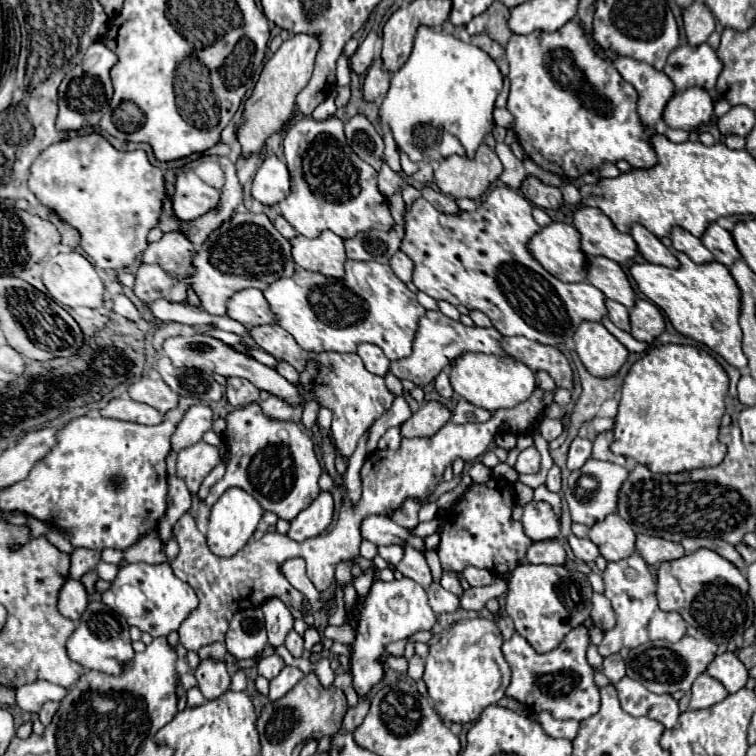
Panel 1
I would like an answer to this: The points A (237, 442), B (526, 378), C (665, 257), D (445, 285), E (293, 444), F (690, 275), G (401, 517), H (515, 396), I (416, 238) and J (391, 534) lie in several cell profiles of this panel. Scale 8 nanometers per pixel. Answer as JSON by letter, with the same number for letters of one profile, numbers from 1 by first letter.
{"A":1,"B":2,"C":3,"D":4,"E":1,"F":5,"G":6,"H":2,"I":4,"J":7}

